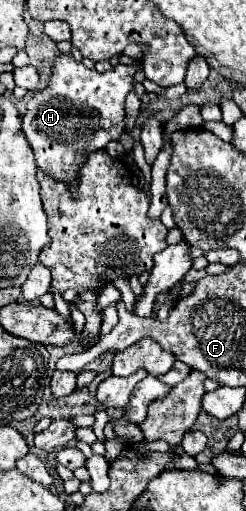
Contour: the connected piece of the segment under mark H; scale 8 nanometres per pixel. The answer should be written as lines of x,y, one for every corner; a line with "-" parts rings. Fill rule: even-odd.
60,54
54,62
48,88
32,94
22,116
22,132
34,150
38,168
48,176
72,182
78,166
84,162
84,154
102,150
110,140
118,140
126,130
124,98
132,90
138,70
138,64
116,64
108,72
98,74
76,62
72,54
-
96,104
100,110
96,110

